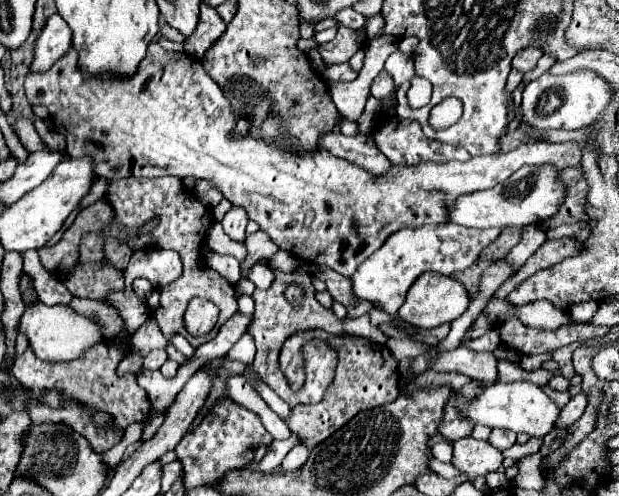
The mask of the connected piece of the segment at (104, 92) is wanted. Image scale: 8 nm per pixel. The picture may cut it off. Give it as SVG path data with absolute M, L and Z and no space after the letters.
M157 42L149 44L145 60L131 78L91 78L85 82L77 66L77 54L71 48L63 58L59 58L59 62L55 62L51 70L43 74L29 72L25 76L25 90L31 104L45 106L53 116L55 130L67 138L67 154L71 158L89 156L99 178L115 180L127 176L177 176L183 180L191 176L195 180L209 180L211 186L231 202L231 206L245 208L249 220L255 220L281 250L287 250L303 264L327 266L345 278L351 278L357 266L375 250L379 250L379 246L383 246L383 242L395 234L395 230L403 230L403 226L419 228L425 224L447 224L449 218L447 210L443 210L443 202L455 202L455 198L463 194L493 188L525 164L541 166L551 162L557 166L557 170L581 164L581 148L577 142L529 142L507 154L475 156L469 162L451 160L443 164L421 162L419 166L395 166L391 174L375 178L361 166L337 158L327 150L299 154L253 136L233 138L237 116L233 114L231 104L223 96L217 82L207 76L197 58L165 50Z

